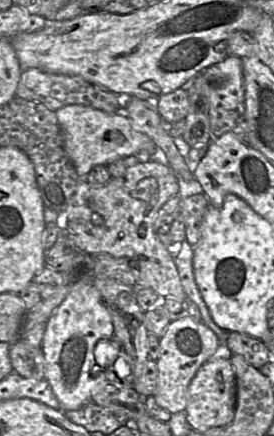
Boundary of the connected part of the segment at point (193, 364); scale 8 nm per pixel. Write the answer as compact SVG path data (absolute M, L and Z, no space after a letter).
M189 315L170 321L159 338L159 355L155 361L157 384L153 397L156 403L171 414L184 411L191 379L198 369L217 353L219 347L219 338L202 321L197 321Z

